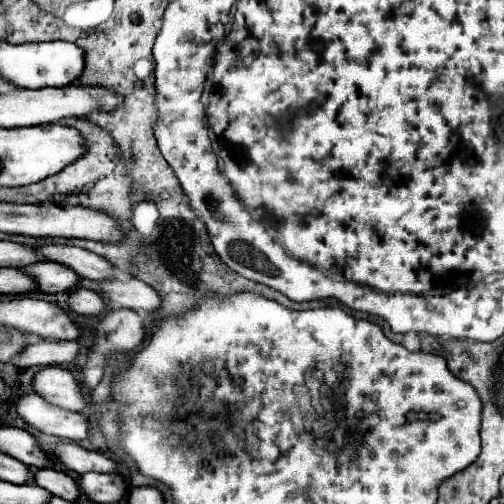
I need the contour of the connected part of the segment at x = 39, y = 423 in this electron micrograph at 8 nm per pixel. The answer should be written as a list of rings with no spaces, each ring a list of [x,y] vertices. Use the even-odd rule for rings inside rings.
[[[37,393],[21,397],[21,401],[17,405],[17,413],[31,427],[35,427],[43,433],[55,435],[55,437],[81,441],[91,435],[91,423],[85,415],[55,407],[53,403],[45,401]]]

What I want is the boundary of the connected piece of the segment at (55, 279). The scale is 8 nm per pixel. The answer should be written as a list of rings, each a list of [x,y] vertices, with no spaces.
[[[49,261],[29,265],[23,271],[33,275],[39,289],[45,293],[69,293],[69,291],[77,289],[79,281],[81,281],[81,277],[77,277],[77,273],[73,273],[73,269],[59,265],[59,263],[49,263]]]

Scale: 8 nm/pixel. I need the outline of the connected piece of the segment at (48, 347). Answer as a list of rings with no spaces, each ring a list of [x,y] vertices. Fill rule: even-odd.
[[[39,341],[33,345],[27,345],[17,357],[13,357],[13,365],[17,367],[49,367],[49,365],[61,365],[71,363],[81,351],[81,345],[77,341]]]

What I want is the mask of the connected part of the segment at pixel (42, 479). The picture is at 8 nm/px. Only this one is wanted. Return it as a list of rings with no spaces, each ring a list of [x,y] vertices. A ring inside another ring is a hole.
[[[55,469],[35,471],[35,485],[47,489],[51,495],[61,497],[65,501],[77,501],[81,495],[81,487],[67,473]]]

